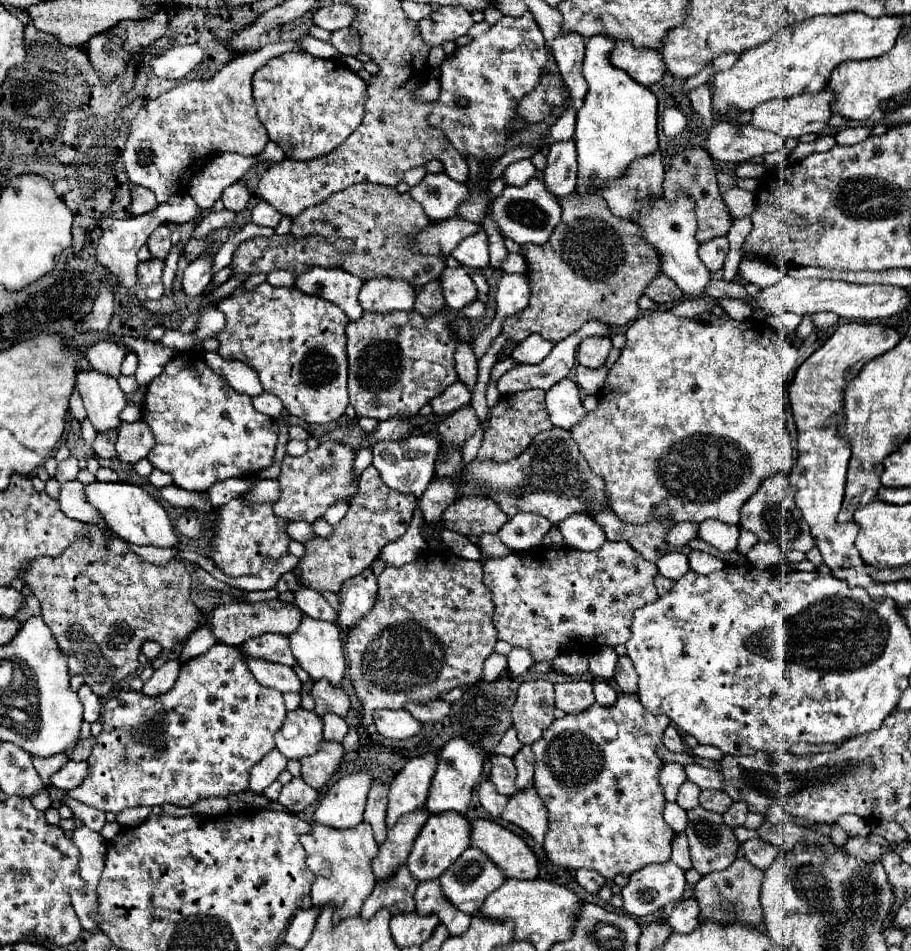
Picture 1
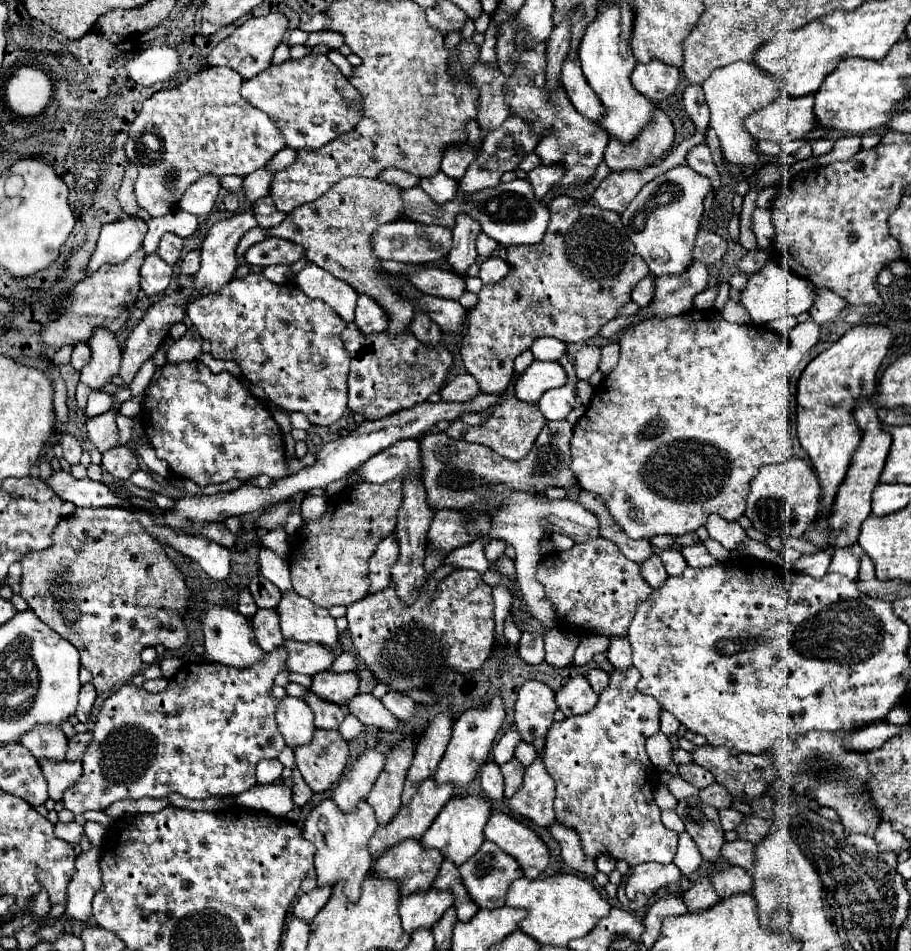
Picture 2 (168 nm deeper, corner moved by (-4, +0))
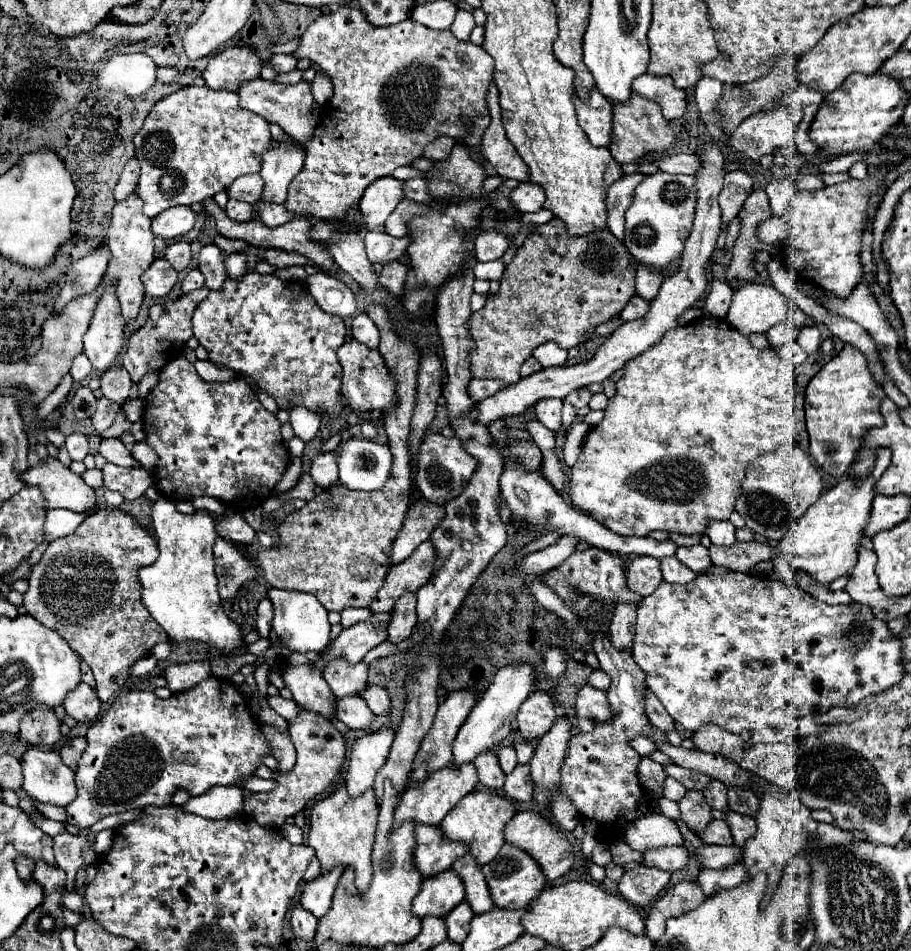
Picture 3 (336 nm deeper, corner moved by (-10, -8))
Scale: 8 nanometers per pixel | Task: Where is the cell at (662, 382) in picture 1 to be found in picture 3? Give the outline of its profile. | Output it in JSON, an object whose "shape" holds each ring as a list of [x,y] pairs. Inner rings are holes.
{"shape":[[[699,317],[691,321],[685,327],[675,327],[665,333],[665,337],[649,347],[639,357],[631,359],[625,365],[625,377],[617,383],[617,395],[609,399],[609,407],[605,409],[605,419],[591,427],[583,451],[579,455],[579,461],[573,465],[573,475],[569,483],[569,497],[575,505],[575,509],[581,509],[607,529],[611,529],[617,535],[637,535],[647,537],[649,531],[667,531],[667,533],[683,533],[683,535],[703,535],[709,519],[729,519],[733,513],[735,497],[739,497],[739,485],[743,481],[745,467],[751,459],[757,457],[757,453],[767,453],[771,449],[777,449],[783,443],[797,439],[797,421],[793,417],[793,395],[795,395],[795,367],[793,363],[781,359],[775,355],[773,349],[759,351],[755,349],[747,337],[743,337],[739,331],[731,329],[725,319],[717,317]]]}

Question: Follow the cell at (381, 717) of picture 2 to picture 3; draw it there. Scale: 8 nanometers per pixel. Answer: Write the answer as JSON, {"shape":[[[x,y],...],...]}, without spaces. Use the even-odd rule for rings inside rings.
{"shape":[[[357,695],[335,699],[335,715],[349,729],[369,729],[375,719],[371,709],[367,709],[367,703]]]}

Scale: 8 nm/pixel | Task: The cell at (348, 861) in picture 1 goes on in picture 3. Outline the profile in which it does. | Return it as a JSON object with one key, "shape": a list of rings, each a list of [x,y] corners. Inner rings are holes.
{"shape":[[[339,785],[337,791],[317,801],[311,807],[311,829],[307,837],[307,845],[315,849],[317,859],[321,861],[321,871],[327,873],[335,865],[353,867],[355,869],[355,885],[359,891],[367,891],[371,883],[371,847],[375,841],[377,827],[377,797],[375,791],[369,789],[361,797],[349,797],[345,785]]]}

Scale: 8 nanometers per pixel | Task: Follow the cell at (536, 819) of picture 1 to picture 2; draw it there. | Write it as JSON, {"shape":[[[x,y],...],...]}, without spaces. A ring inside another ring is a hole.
{"shape":[[[541,757],[525,769],[523,787],[507,801],[509,809],[535,821],[539,827],[551,827],[555,823],[555,785],[549,773],[545,771],[545,765]]]}

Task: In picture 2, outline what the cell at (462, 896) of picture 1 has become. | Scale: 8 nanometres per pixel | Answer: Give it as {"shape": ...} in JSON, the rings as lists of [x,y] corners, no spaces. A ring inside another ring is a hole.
{"shape":[[[485,841],[479,851],[469,857],[461,867],[459,867],[459,873],[463,877],[463,885],[469,893],[469,897],[477,903],[477,907],[481,909],[497,909],[497,907],[503,907],[505,905],[505,893],[507,893],[507,887],[511,885],[511,881],[519,879],[523,873],[519,869],[519,863],[509,857],[505,851],[501,851],[497,845]]]}

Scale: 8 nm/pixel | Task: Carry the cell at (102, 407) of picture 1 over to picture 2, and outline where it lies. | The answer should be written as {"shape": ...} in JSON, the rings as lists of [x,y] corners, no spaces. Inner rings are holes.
{"shape":[[[97,329],[87,345],[91,347],[93,357],[89,365],[81,369],[81,383],[85,383],[91,391],[101,391],[115,375],[119,375],[121,349],[115,335],[105,329]]]}

